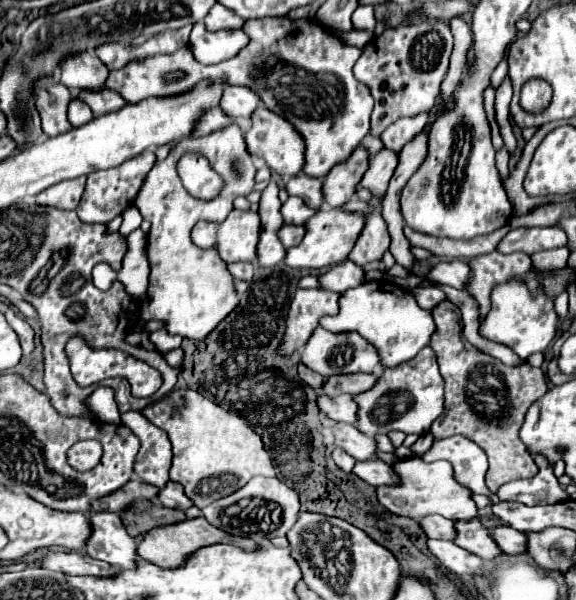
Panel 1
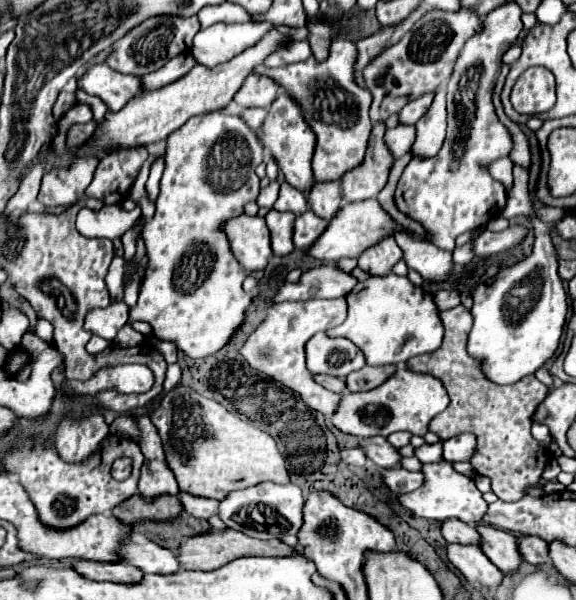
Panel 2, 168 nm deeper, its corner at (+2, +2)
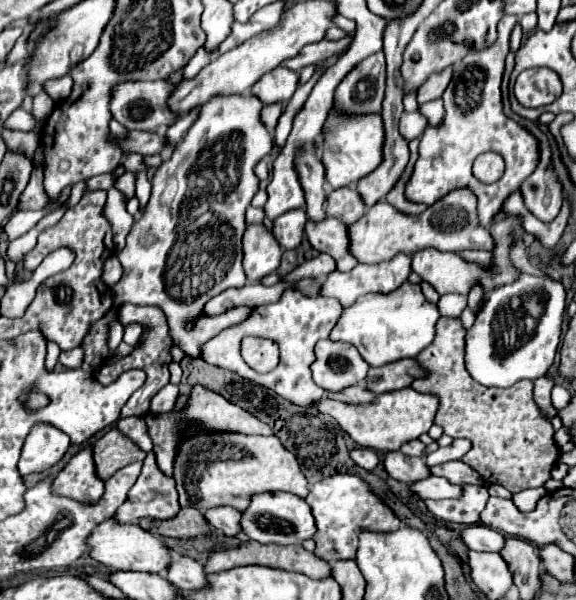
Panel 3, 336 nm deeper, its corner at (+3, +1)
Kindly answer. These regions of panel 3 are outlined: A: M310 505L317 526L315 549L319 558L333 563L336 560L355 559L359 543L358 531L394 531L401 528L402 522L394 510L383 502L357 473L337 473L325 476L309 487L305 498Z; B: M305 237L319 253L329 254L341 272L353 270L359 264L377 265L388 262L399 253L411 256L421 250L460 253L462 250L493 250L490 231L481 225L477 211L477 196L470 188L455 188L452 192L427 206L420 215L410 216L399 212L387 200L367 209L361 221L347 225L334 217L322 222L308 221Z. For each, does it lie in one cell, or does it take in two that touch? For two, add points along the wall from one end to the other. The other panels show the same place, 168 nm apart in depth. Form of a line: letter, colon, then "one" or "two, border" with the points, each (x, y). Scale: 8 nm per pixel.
A: one
B: two, border (348, 225), (348, 248), (359, 263)

